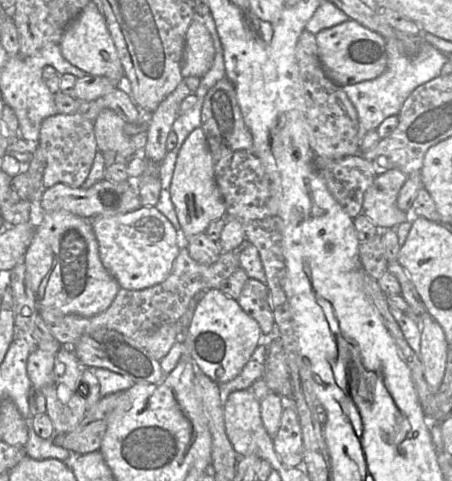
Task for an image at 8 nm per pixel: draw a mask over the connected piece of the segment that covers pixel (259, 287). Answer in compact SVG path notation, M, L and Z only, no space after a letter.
M248 279L237 301L247 314L258 322L264 337L274 331L275 319L266 284L256 279Z

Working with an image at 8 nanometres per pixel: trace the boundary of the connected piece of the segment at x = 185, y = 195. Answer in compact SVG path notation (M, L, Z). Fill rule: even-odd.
M200 127L189 134L178 152L171 179L170 199L182 230L177 231L180 249L188 248L190 237L203 234L212 222L226 217L226 206L215 180L212 155Z

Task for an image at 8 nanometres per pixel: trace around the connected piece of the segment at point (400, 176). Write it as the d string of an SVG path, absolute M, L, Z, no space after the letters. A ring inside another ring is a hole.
M398 169L375 177L363 201L362 214L368 217L379 231L395 229L408 221L408 215L397 206L398 194L408 176Z

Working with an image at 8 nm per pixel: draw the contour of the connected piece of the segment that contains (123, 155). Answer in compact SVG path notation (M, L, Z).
M104 109L93 123L99 152L114 151L117 155L116 162L127 162L136 155L131 144L131 136L125 132L126 123L129 122L117 113Z

